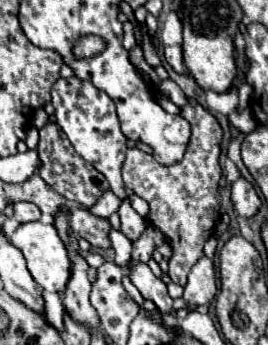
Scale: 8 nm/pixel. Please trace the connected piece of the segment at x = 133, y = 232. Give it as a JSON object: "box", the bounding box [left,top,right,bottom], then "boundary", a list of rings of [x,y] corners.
{"box":[117,197,145,241],"boundary":[[[129,197],[123,199],[123,203],[121,203],[117,213],[121,217],[121,233],[127,235],[127,239],[135,241],[143,233],[143,229],[145,229],[145,219],[131,207]]]}

